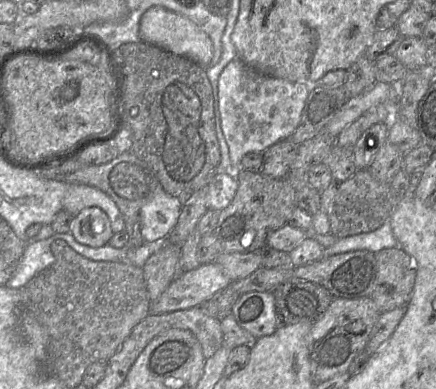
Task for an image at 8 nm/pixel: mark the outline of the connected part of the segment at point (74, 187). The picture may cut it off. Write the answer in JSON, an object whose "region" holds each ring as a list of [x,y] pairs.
{"region":[[[67,183],[68,189],[62,201],[62,210],[73,216],[87,207],[98,207],[109,217],[112,231],[124,232],[125,224],[123,217],[115,202],[101,190],[80,183]]]}

